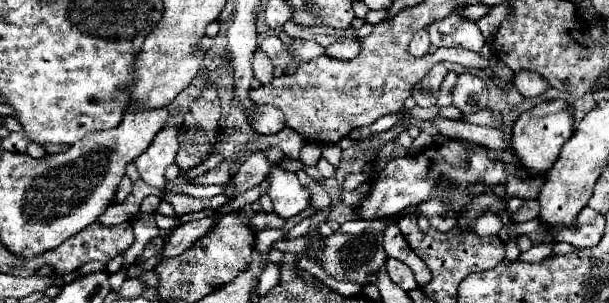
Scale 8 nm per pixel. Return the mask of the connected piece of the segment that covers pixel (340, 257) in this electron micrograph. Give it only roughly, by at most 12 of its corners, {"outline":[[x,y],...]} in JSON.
{"outline":[[351,220],[325,238],[323,270],[365,284],[387,260],[391,220]]}

